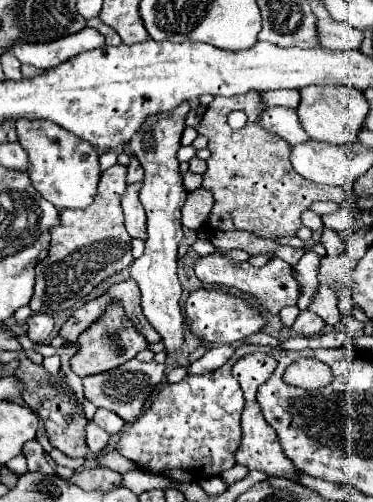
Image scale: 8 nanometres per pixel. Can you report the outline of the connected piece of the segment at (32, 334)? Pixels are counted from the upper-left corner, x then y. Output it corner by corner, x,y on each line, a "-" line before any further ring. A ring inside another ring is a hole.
31,314
27,318
27,334
35,344
43,344
45,338
49,338
49,334
55,328
55,320
51,314

